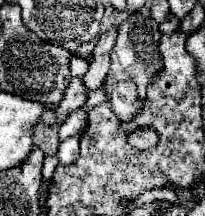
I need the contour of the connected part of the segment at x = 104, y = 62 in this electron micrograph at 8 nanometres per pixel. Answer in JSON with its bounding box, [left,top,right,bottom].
[82,28,118,92]

